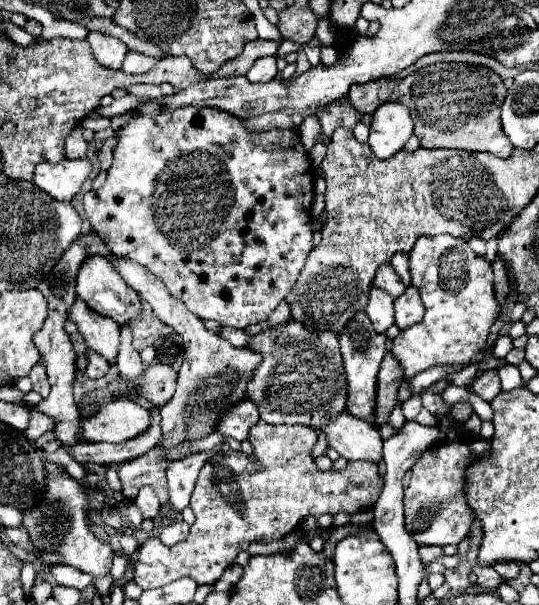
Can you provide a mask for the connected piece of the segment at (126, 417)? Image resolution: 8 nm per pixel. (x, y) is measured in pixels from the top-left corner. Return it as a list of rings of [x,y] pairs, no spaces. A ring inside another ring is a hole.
[[[131,399],[107,403],[93,417],[83,419],[83,435],[91,443],[121,443],[145,433],[151,425],[149,409]]]

